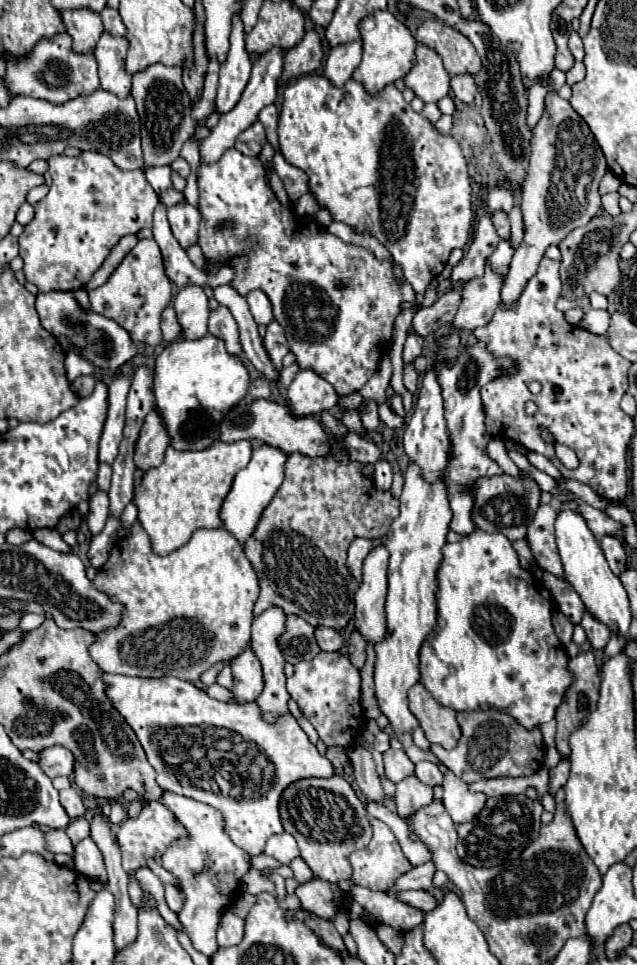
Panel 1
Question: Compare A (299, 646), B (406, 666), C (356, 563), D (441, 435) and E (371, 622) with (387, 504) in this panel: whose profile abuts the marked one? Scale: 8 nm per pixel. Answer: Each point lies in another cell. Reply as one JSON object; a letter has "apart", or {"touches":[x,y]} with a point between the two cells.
{"A":{"touches":[301,618]},"B":{"touches":[392,520]},"C":{"touches":[347,555]},"D":"apart","E":{"touches":[354,603]}}

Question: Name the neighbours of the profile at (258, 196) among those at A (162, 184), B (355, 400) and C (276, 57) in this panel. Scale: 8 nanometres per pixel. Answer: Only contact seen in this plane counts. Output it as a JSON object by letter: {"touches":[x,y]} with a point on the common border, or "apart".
{"A":"apart","B":{"touches":[349,393]},"C":{"touches":[219,159]}}

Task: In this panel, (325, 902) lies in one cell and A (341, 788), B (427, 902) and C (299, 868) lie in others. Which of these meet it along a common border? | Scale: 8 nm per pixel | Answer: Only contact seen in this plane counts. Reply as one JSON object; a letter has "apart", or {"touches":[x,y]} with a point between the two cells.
{"A":{"touches":[326,880]},"B":"apart","C":{"touches":[307,881]}}

